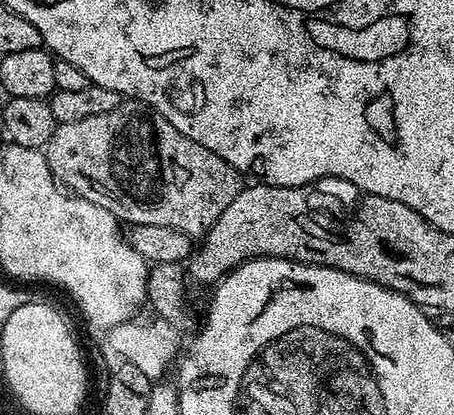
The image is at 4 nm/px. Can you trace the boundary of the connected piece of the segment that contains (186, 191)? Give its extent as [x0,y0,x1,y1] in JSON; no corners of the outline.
[42,99,242,239]

